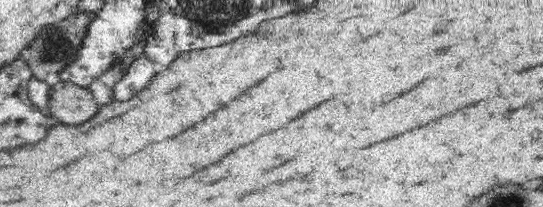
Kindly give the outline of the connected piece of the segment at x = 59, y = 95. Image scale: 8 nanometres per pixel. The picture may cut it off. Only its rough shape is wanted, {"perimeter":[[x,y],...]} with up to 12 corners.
{"perimeter":[[52,79],[50,121],[83,123],[98,103],[88,88]]}

